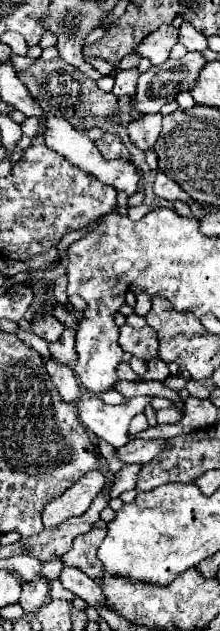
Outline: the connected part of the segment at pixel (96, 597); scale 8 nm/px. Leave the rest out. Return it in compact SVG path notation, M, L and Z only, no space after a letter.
M64 565L62 573L60 573L60 581L62 581L62 585L64 585L68 591L72 591L76 597L84 599L86 605L90 605L90 607L96 607L96 605L104 607L104 593L102 593L102 589L98 587L98 583L92 581L92 579L90 579L88 575L84 575L82 571L78 571L76 567Z

